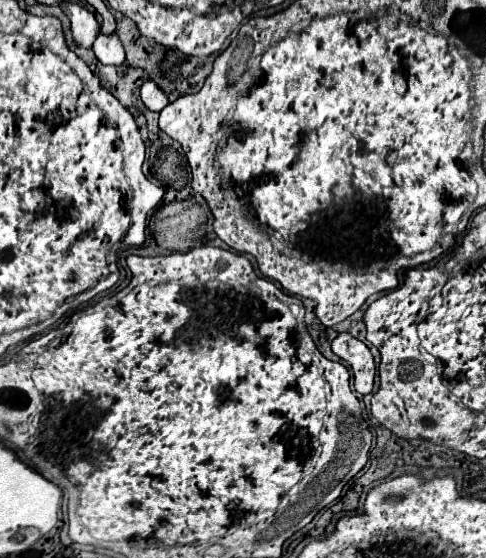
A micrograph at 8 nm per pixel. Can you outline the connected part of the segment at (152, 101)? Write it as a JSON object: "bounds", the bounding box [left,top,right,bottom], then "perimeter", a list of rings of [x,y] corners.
{"bounds":[140,78,168,112],"perimeter":[[[150,78],[144,80],[144,84],[142,84],[142,88],[140,88],[140,98],[142,98],[144,106],[146,106],[148,110],[152,110],[152,112],[160,112],[160,110],[168,104],[166,94],[164,94]]]}

